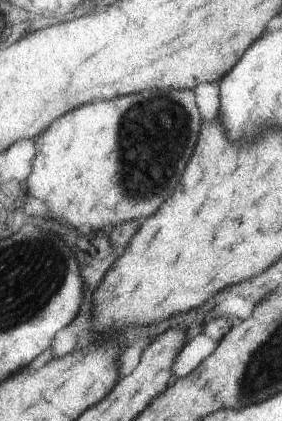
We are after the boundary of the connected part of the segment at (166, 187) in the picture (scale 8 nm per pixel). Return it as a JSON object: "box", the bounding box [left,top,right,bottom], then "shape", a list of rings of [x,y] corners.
{"box":[25,89,202,231],"shape":[[[144,89],[132,94],[117,96],[112,100],[94,101],[88,104],[80,105],[62,116],[55,119],[39,137],[37,137],[37,145],[35,145],[33,161],[31,161],[31,177],[25,178],[25,195],[39,199],[41,203],[47,205],[47,215],[45,217],[55,217],[55,221],[62,226],[69,226],[71,229],[79,231],[101,230],[104,225],[110,223],[114,225],[128,222],[129,220],[137,220],[147,217],[153,213],[153,209],[157,209],[175,189],[179,175],[195,147],[198,131],[202,123],[202,117],[199,115],[196,104],[196,97],[193,90],[174,90],[174,89]]]}

